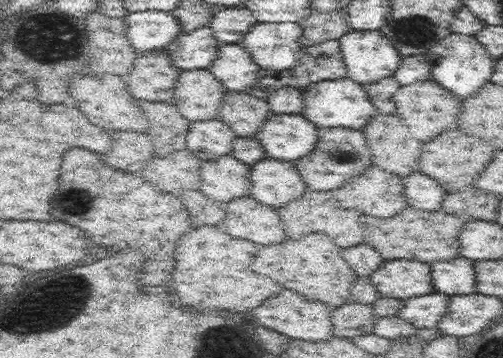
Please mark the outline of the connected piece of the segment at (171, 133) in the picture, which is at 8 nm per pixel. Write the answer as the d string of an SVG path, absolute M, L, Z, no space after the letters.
M149 101L141 102L142 109L150 121L148 132L157 146L154 154L159 158L167 158L178 150L186 148L190 120L181 114L176 103L163 104Z

